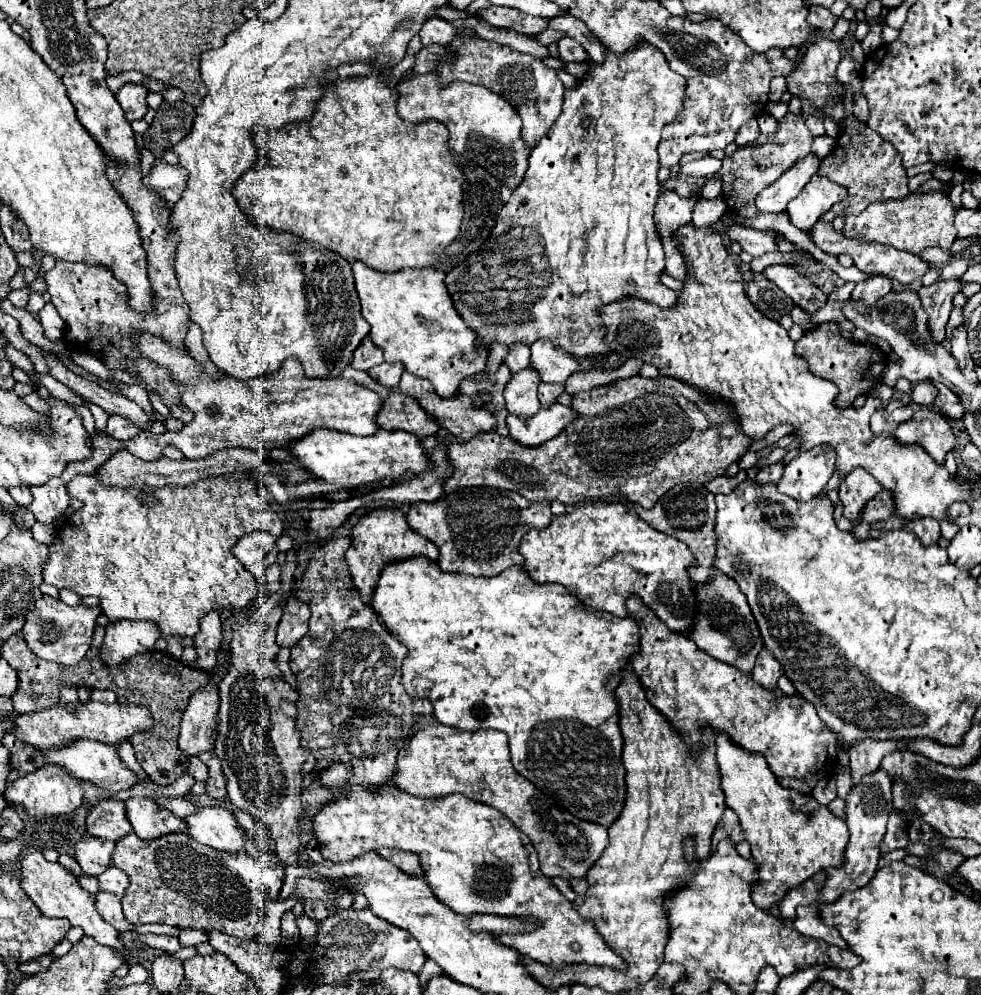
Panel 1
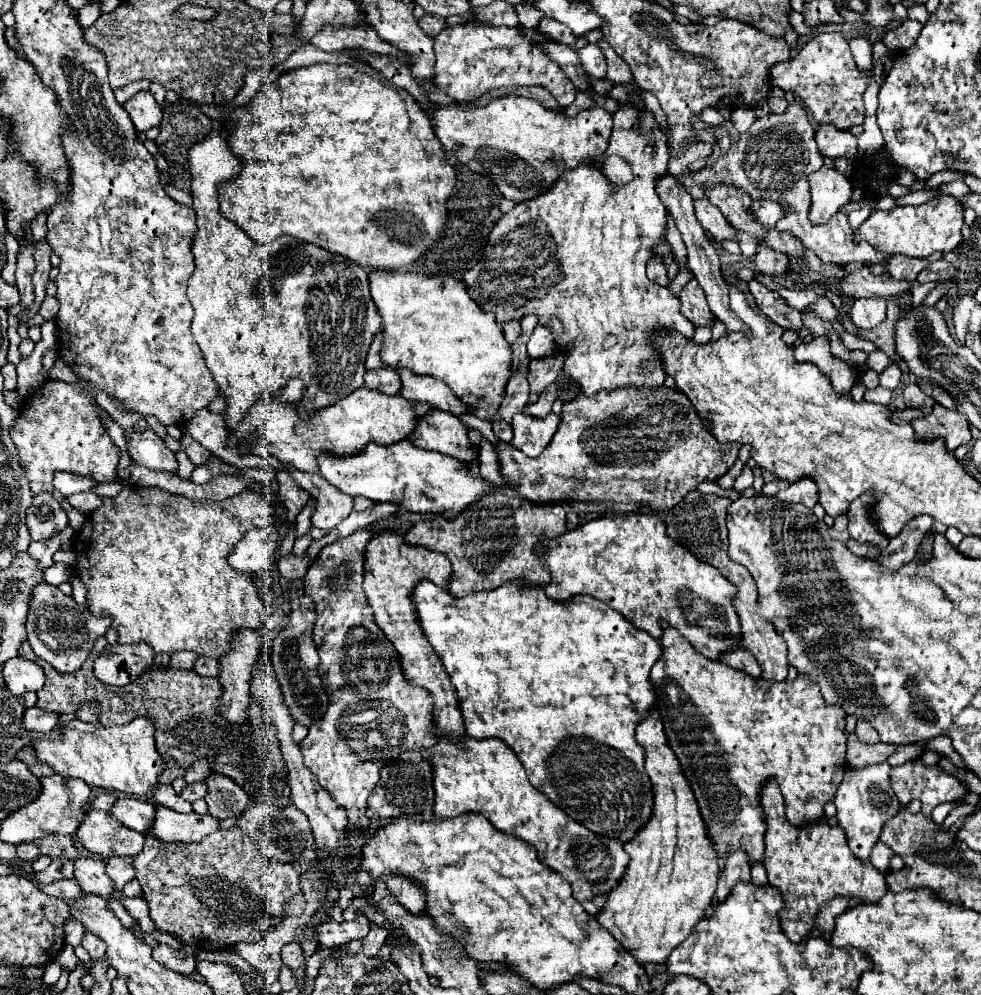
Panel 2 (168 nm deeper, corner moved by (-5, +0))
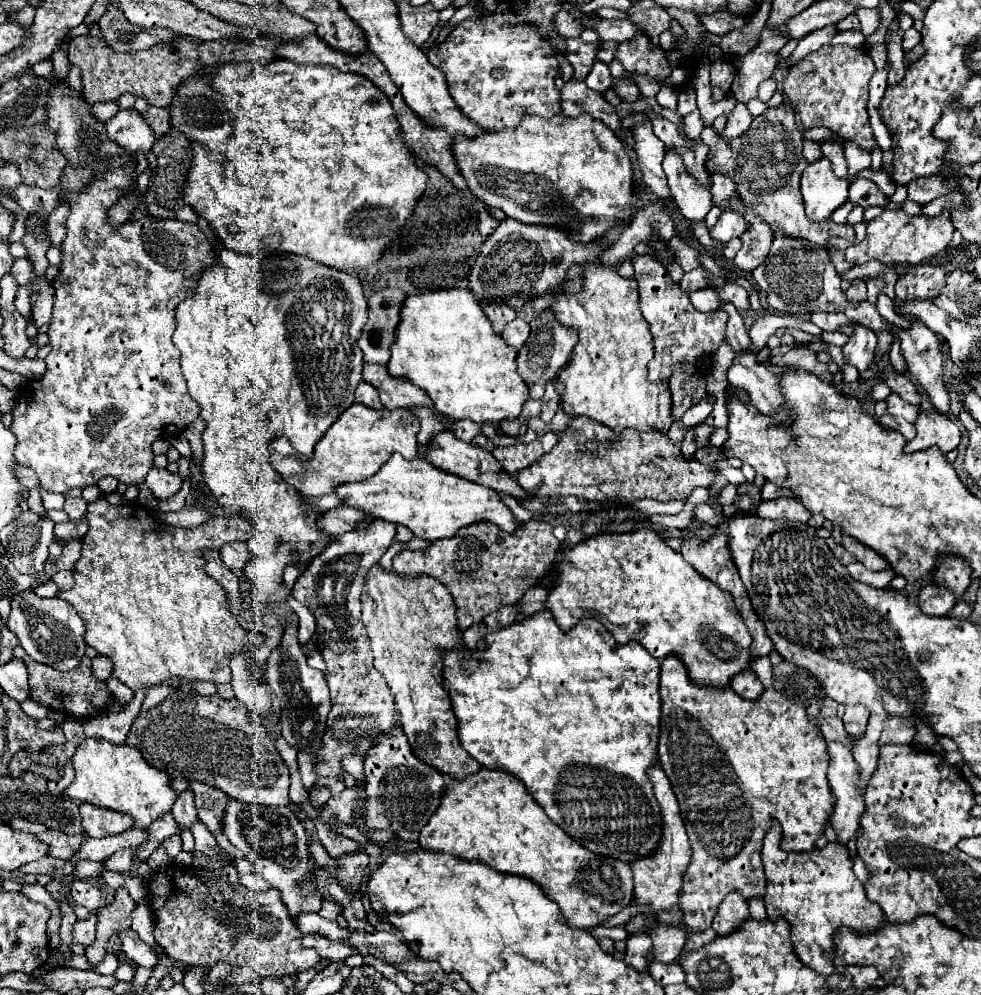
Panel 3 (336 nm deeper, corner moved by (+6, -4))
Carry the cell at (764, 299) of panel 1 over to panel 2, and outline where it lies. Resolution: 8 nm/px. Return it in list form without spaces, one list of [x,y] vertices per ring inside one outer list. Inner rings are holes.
[[[752,280],[748,286],[756,300],[756,306],[760,308],[760,312],[764,316],[768,316],[772,322],[776,322],[782,328],[794,328],[794,330],[802,328],[802,314],[798,310],[794,310],[786,302],[786,298],[782,298],[776,290],[766,288],[758,280]]]

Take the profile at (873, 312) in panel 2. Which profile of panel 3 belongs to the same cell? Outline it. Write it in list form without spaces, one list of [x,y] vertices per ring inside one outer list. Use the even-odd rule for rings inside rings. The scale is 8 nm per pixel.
[[[861,324],[855,326],[855,334],[849,338],[849,342],[843,346],[843,356],[847,364],[855,366],[859,372],[859,378],[875,378],[879,368],[875,364],[875,348],[877,338],[873,330],[863,328]]]

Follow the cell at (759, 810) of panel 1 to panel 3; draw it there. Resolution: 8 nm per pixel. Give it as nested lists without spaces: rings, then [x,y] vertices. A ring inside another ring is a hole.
[[[773,822],[763,840],[763,864],[767,876],[765,908],[769,920],[785,918],[791,924],[791,940],[799,960],[819,974],[835,974],[833,964],[833,936],[841,926],[851,928],[857,934],[871,934],[885,926],[883,910],[869,902],[863,884],[853,874],[853,860],[845,844],[827,844],[827,848],[787,854],[779,848],[781,826]]]

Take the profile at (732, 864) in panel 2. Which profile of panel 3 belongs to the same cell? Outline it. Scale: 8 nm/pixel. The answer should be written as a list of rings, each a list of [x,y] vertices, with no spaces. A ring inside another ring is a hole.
[[[731,892],[727,894],[727,898],[723,900],[723,904],[717,910],[717,916],[713,920],[713,930],[717,934],[731,934],[735,928],[739,928],[739,924],[743,924],[743,920],[749,920],[749,908],[745,904],[745,900],[737,894]]]

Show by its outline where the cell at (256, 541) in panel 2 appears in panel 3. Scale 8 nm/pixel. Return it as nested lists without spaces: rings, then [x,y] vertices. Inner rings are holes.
[[[231,542],[225,544],[221,550],[221,560],[229,570],[241,570],[247,560],[249,560],[249,552],[247,552],[247,544],[245,542]]]

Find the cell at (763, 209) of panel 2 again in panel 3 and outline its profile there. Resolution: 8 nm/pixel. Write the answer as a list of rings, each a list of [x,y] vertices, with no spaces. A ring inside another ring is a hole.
[[[725,210],[725,212],[719,216],[717,224],[715,224],[713,228],[709,228],[709,230],[711,230],[709,234],[711,234],[713,240],[725,244],[725,242],[729,242],[731,238],[739,238],[739,236],[747,230],[747,222],[743,220],[743,216],[741,216],[739,212],[735,212],[735,210]]]

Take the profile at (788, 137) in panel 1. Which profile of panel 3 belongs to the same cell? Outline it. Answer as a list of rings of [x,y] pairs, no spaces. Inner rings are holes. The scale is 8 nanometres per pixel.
[[[777,106],[765,110],[759,118],[751,122],[751,128],[735,138],[735,140],[721,140],[713,128],[705,128],[701,132],[701,140],[709,144],[709,172],[721,172],[731,176],[737,184],[737,192],[741,194],[743,202],[755,210],[757,216],[773,228],[783,228],[785,236],[805,238],[819,246],[827,246],[831,238],[853,238],[853,228],[845,224],[835,224],[831,218],[823,222],[811,222],[805,214],[803,199],[799,192],[799,178],[807,160],[803,158],[803,136],[797,130],[795,114],[791,106]]]

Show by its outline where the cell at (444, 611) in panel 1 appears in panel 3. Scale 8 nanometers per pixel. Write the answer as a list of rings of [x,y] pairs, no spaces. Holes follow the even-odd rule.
[[[543,610],[537,612],[531,618],[525,618],[523,622],[515,622],[499,632],[487,634],[489,648],[483,652],[471,652],[471,650],[451,650],[445,658],[445,690],[451,694],[451,702],[455,708],[455,716],[459,722],[459,740],[463,748],[485,768],[499,768],[503,772],[509,772],[517,776],[529,794],[543,806],[545,814],[561,826],[575,842],[589,848],[595,854],[617,858],[623,862],[639,860],[639,856],[649,856],[655,852],[661,840],[663,820],[661,820],[661,808],[653,796],[653,792],[647,792],[645,788],[651,788],[651,780],[647,776],[649,768],[659,766],[657,758],[657,744],[659,744],[659,660],[655,660],[639,642],[629,642],[627,646],[621,646],[615,642],[615,638],[607,632],[607,628],[595,620],[585,618],[581,620],[571,632],[561,632],[561,628],[555,624],[555,618],[551,618],[551,612]]]

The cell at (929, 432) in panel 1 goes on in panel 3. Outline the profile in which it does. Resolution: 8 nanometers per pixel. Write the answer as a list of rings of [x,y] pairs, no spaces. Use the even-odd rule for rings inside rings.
[[[937,410],[921,412],[915,422],[915,428],[917,436],[905,444],[905,452],[917,452],[937,446],[943,454],[947,454],[959,446],[961,440],[959,426],[949,416]]]

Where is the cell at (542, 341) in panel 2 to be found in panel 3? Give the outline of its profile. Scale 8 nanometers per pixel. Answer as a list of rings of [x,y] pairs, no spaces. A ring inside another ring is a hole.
[[[515,318],[513,322],[509,322],[509,324],[501,330],[501,338],[503,338],[509,346],[513,346],[513,348],[519,350],[519,348],[525,344],[525,340],[529,338],[529,326],[527,326],[527,322],[521,320],[521,318]]]

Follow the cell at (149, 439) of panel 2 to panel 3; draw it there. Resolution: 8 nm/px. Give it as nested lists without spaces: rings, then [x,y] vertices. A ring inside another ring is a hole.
[[[151,468],[151,472],[147,474],[145,478],[145,484],[151,488],[153,496],[159,498],[159,500],[165,500],[165,498],[171,498],[175,496],[179,490],[181,490],[181,478],[171,474],[169,470],[161,470],[161,468]]]

